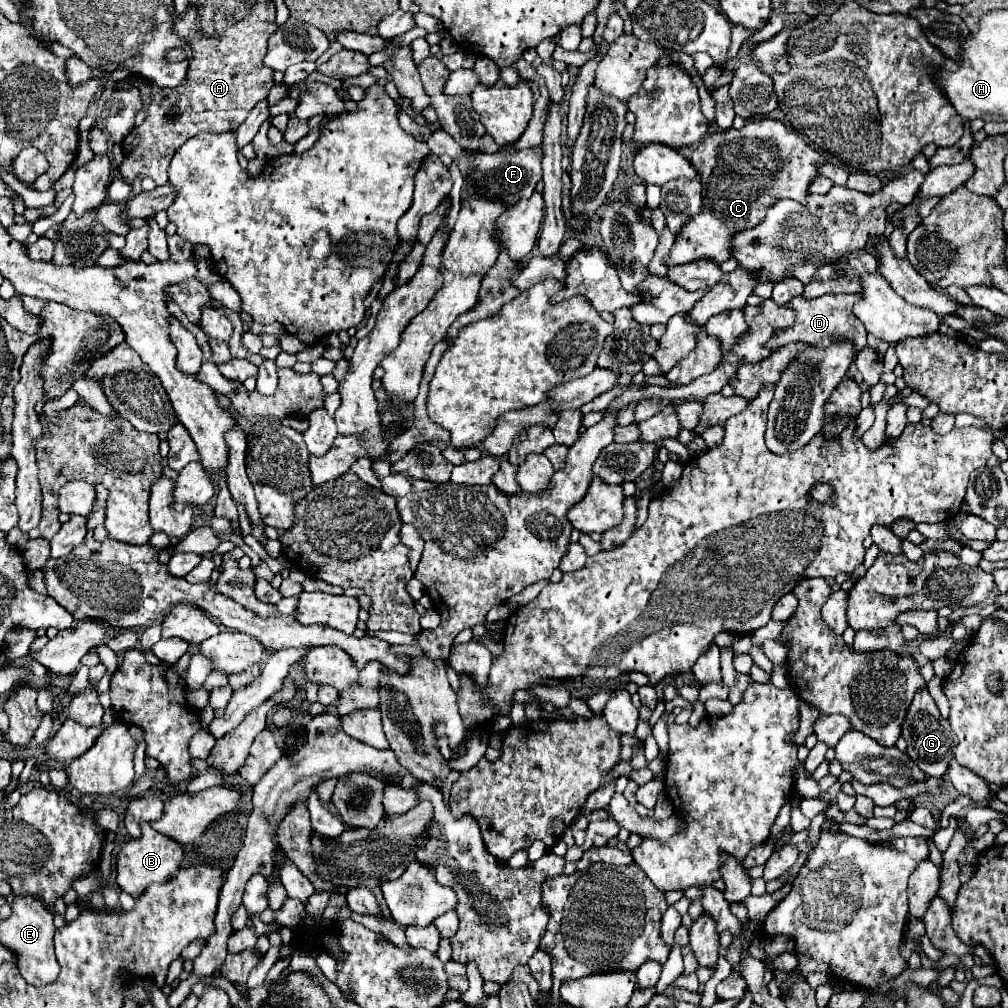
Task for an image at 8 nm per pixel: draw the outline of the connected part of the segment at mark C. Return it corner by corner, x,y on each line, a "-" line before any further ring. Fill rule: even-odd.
762,119
762,121
746,121
742,129
728,129
728,131
714,131
708,133
698,147
694,149
690,157
692,165
702,177
702,189
704,189
704,207
702,215
696,215
686,223
686,229
682,229
680,237
676,239
668,265
682,265
690,263
694,259
714,259
716,263
724,263
732,257
732,239
736,233
746,231
750,227
756,227
766,211
780,199
794,199
802,205
806,205
808,187
814,181
814,177
820,175
818,165
828,163
824,155
820,155
816,149
812,149
804,139
790,127
786,127
782,121
776,119

